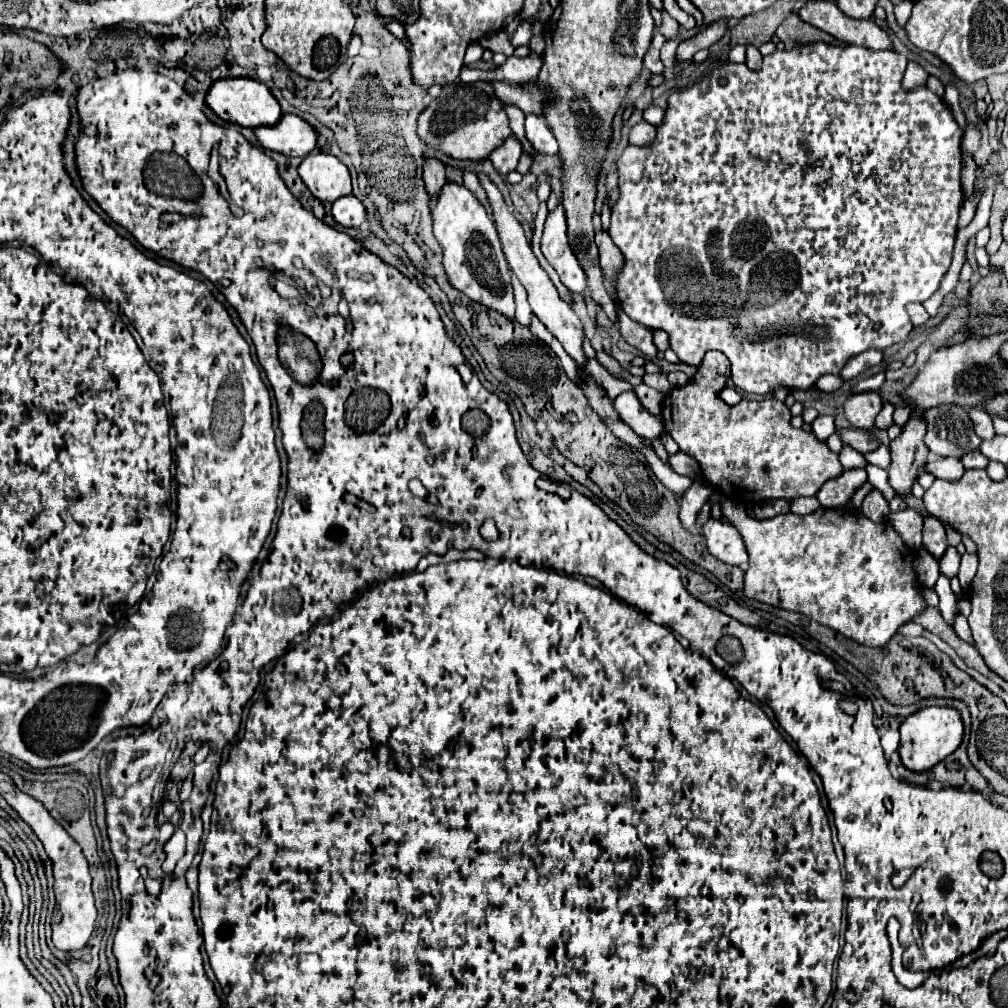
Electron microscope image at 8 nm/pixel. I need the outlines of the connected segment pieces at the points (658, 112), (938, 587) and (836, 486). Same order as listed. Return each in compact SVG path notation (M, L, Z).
M649 106L649 108L643 110L643 120L649 122L649 124L653 124L653 126L657 126L657 124L661 124L663 114L665 114L663 108L659 108L659 106Z
M939 576L937 584L935 584L935 592L939 596L939 612L943 616L943 620L953 626L955 624L955 616L957 616L957 598L949 586L949 580L945 576Z
M845 470L839 478L823 484L823 488L817 492L817 498L823 508L841 508L863 482L867 482L865 470Z

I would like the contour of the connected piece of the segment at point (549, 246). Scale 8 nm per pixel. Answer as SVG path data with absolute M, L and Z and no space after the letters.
M561 204L547 214L541 236L541 250L547 262L557 270L561 282L571 292L583 292L587 288L587 276L575 260L571 246L567 242L567 224Z

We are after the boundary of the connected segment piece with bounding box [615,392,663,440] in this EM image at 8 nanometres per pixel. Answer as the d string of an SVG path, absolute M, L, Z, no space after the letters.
M623 392L621 396L615 398L615 408L621 416L621 420L631 426L631 430L641 436L641 438L655 438L663 432L663 422L661 418L651 416L641 404L635 392Z

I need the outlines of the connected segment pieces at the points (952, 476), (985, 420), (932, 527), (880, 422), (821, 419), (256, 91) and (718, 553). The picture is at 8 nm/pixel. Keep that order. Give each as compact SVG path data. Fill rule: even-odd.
M929 456L927 464L923 466L925 472L933 474L935 478L943 478L943 480L959 480L965 472L963 464L957 458L939 458L939 456Z
M971 408L969 410L969 416L975 424L975 432L979 438L983 440L991 440L995 436L995 430L993 430L993 422L991 422L991 416L987 412L983 412L981 408Z
M927 518L925 524L923 524L923 546L937 560L945 554L945 550L947 550L947 536L945 536L943 524L937 518Z
M883 402L883 408L876 417L875 424L879 429L888 429L893 424L895 407L889 402Z
M817 416L811 426L813 426L813 434L823 442L827 440L827 436L831 436L835 432L835 424L833 424L831 416Z
M223 78L211 84L211 88L207 90L205 96L205 104L225 122L231 124L239 124L239 126L247 126L247 128L257 128L257 126L271 126L281 118L281 108L277 104L277 100L273 98L271 90L259 82L259 80L251 80L251 78Z
M707 520L703 524L703 536L707 542L707 548L715 558L719 558L725 564L731 566L745 566L747 564L747 552L741 534L735 526L725 524L721 520Z

